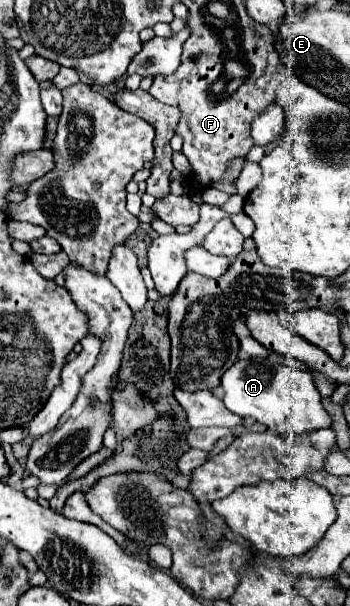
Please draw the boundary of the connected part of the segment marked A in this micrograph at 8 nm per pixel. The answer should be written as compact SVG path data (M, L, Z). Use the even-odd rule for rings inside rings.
M250 359L234 363L222 375L224 405L240 417L252 417L274 433L312 433L332 425L330 415L320 403L320 393L308 371L274 363L270 359Z

